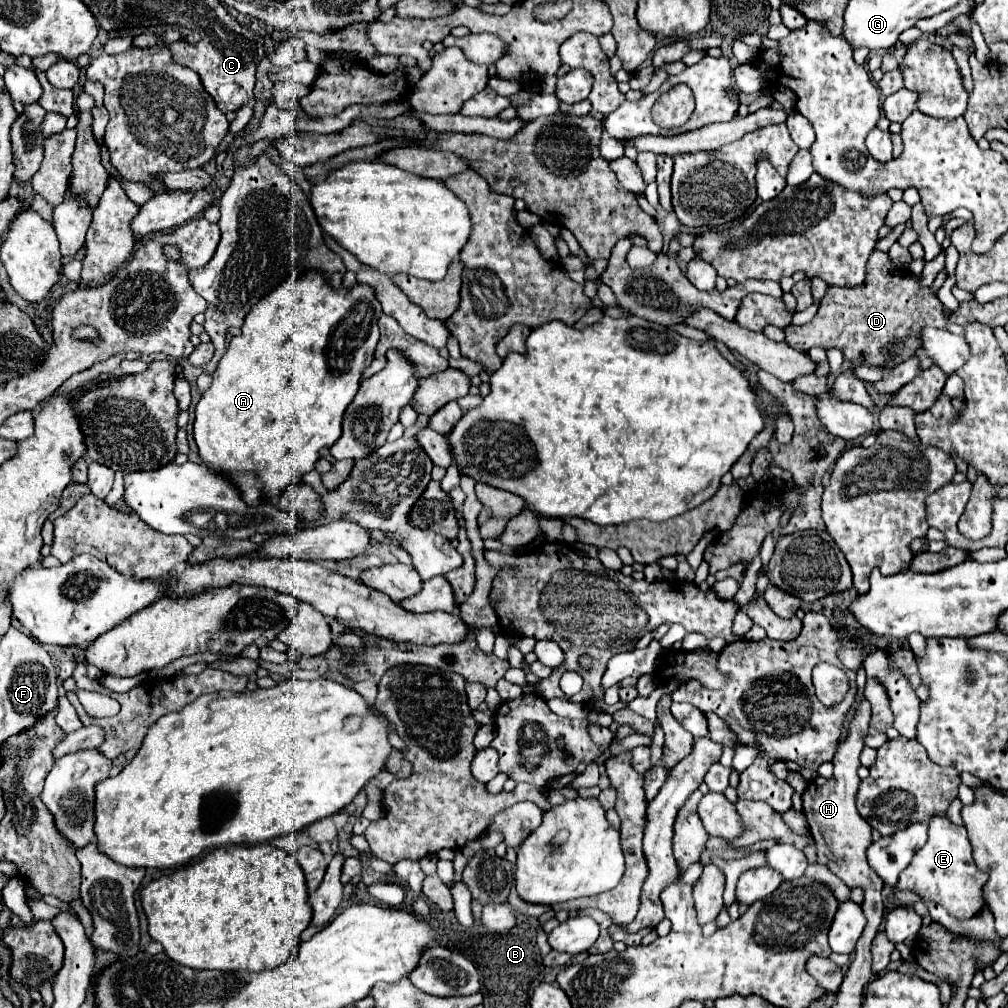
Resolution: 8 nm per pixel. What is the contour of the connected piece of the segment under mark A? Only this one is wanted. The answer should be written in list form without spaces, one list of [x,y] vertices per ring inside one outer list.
[[[309,270],[301,278],[285,280],[281,286],[273,288],[257,304],[251,306],[251,310],[245,316],[245,322],[243,322],[243,328],[241,328],[241,336],[235,336],[235,338],[229,340],[223,358],[217,362],[217,368],[213,372],[213,382],[203,392],[203,396],[201,396],[201,400],[199,400],[197,408],[195,408],[195,422],[193,422],[195,442],[197,442],[197,448],[199,448],[201,460],[207,466],[227,474],[235,482],[235,486],[239,486],[239,492],[241,492],[241,496],[245,498],[247,504],[257,504],[261,498],[269,500],[273,496],[279,496],[281,490],[285,490],[285,486],[301,480],[303,474],[311,472],[315,462],[317,462],[317,458],[319,458],[319,452],[323,448],[333,446],[333,442],[341,436],[343,414],[345,414],[349,402],[355,398],[355,394],[359,390],[361,374],[371,364],[375,346],[379,342],[379,328],[377,328],[379,316],[381,316],[381,304],[379,304],[377,296],[375,296],[375,290],[371,286],[355,284],[353,288],[345,288],[345,286],[331,288],[329,282],[325,280],[323,272],[319,272],[319,270]]]

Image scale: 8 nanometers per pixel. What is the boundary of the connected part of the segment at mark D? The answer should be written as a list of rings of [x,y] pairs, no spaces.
[[[873,250],[865,282],[853,288],[829,286],[815,318],[803,326],[787,326],[785,342],[801,352],[813,346],[839,348],[853,364],[893,368],[919,350],[921,326],[943,328],[943,304],[929,288],[919,286],[919,278],[899,272],[885,252]]]

